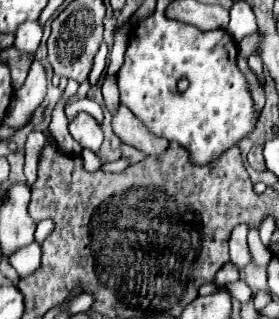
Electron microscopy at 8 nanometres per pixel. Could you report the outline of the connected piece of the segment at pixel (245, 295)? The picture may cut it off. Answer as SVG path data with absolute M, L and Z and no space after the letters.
M236 281L236 283L230 283L228 289L232 289L232 297L238 299L240 303L248 303L252 299L252 291L250 287L244 283L244 281Z

